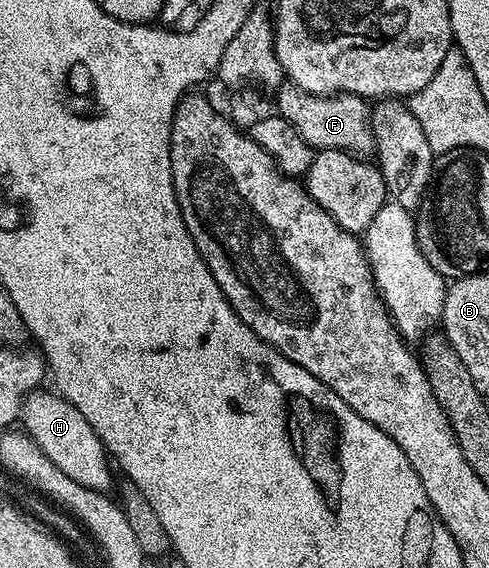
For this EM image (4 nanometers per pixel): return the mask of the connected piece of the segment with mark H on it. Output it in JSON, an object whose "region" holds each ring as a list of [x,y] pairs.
{"region":[[[61,397],[60,400],[53,400],[53,406],[39,410],[39,414],[29,406],[27,418],[20,418],[19,422],[24,432],[33,438],[48,460],[51,460],[64,475],[71,477],[85,488],[102,492],[112,491],[114,467],[111,465],[110,455],[95,428],[87,424],[83,412],[79,412],[75,404]]]}

